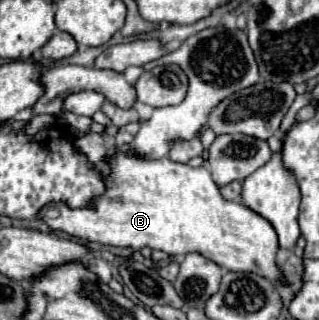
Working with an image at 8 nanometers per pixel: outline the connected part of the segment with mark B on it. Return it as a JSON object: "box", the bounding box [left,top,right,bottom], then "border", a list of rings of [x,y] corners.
{"box":[40,150,280,280],"border":[[[116,150],[114,156],[104,156],[104,162],[110,166],[110,174],[102,174],[104,180],[104,194],[90,200],[84,208],[70,208],[66,202],[50,202],[40,208],[40,220],[46,222],[52,230],[62,230],[74,238],[86,240],[86,242],[98,242],[106,246],[116,248],[152,248],[152,250],[164,250],[168,254],[202,254],[204,258],[216,262],[218,266],[224,266],[232,272],[254,272],[266,278],[276,280],[280,274],[280,268],[276,264],[276,252],[278,252],[278,238],[270,222],[260,218],[256,212],[248,210],[240,202],[226,202],[216,182],[210,176],[210,170],[206,166],[192,168],[188,164],[174,162],[170,158],[144,158],[144,156],[132,156],[126,150]]]}

